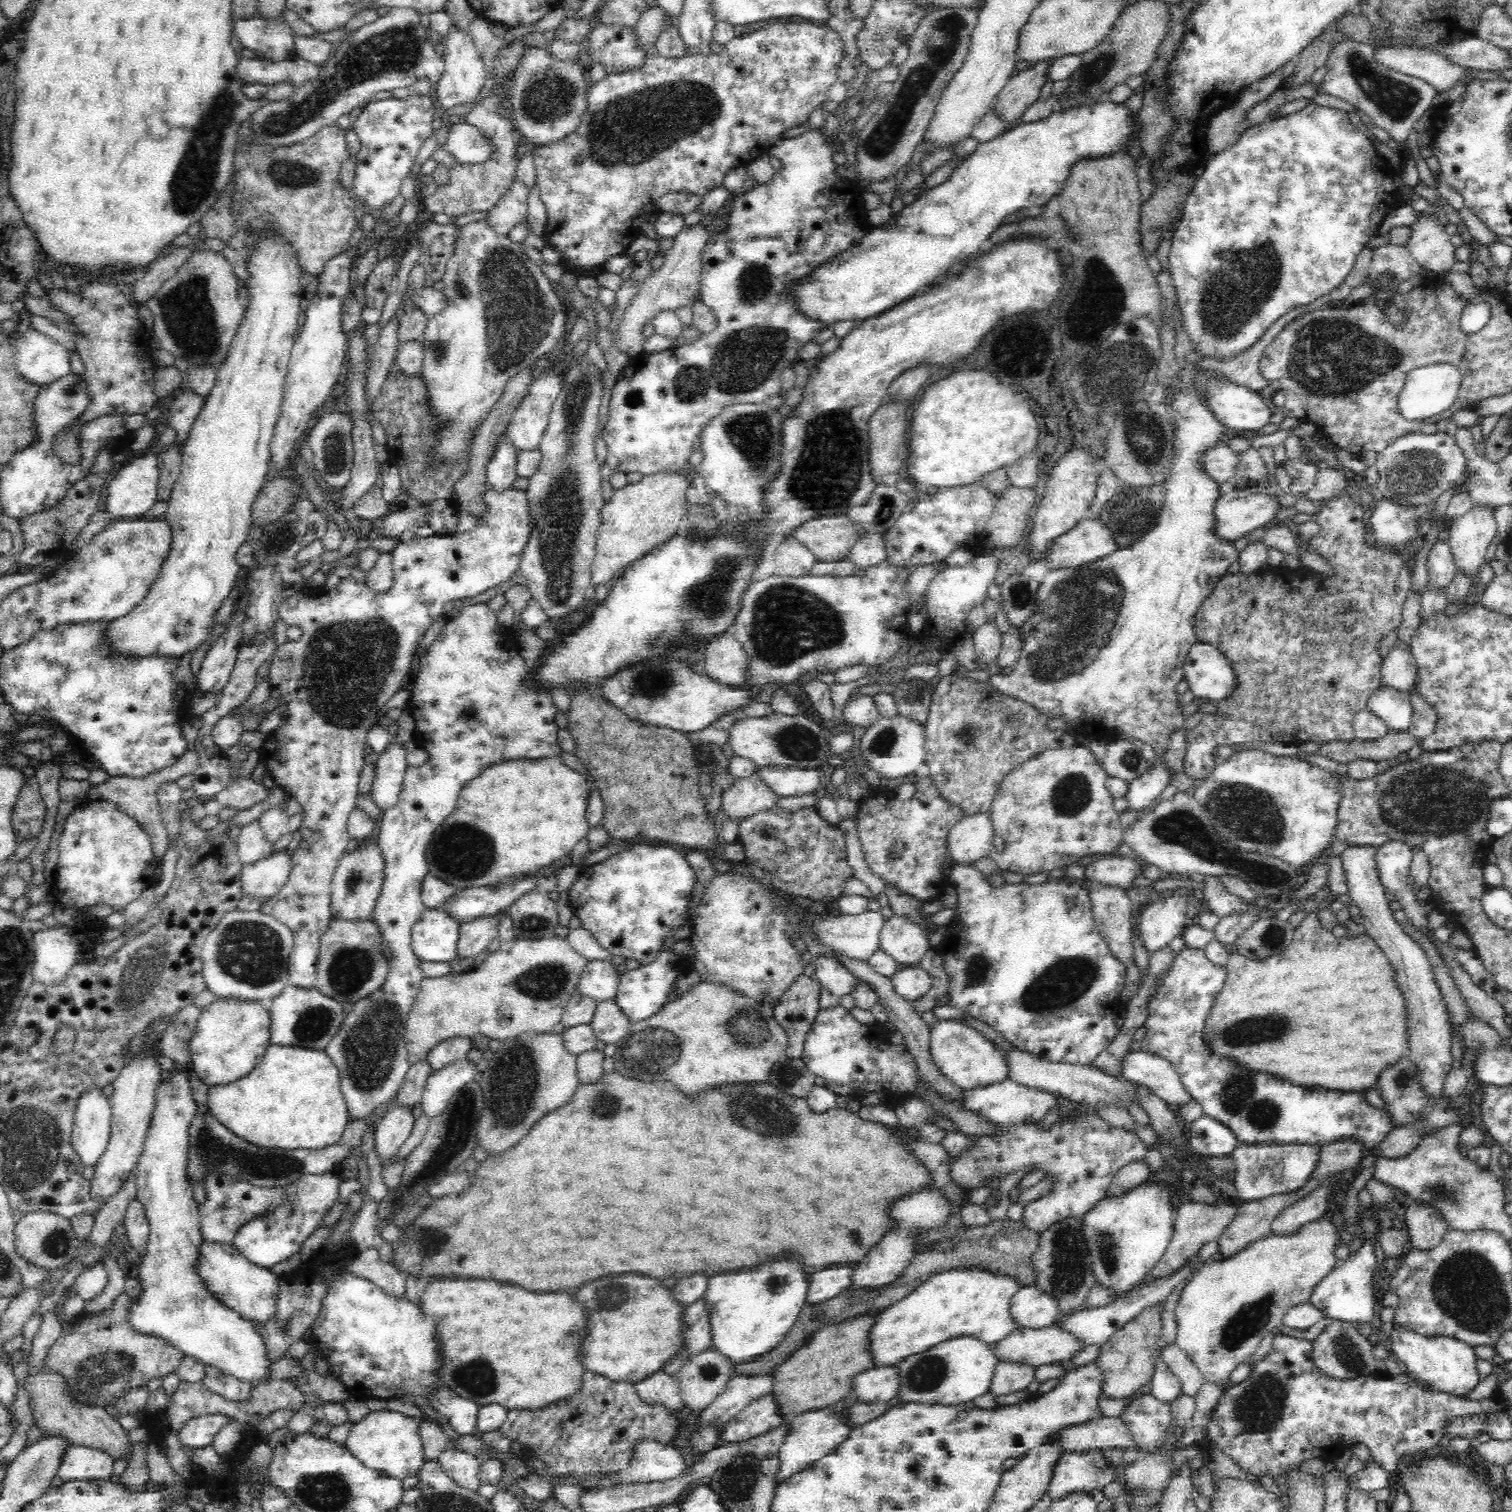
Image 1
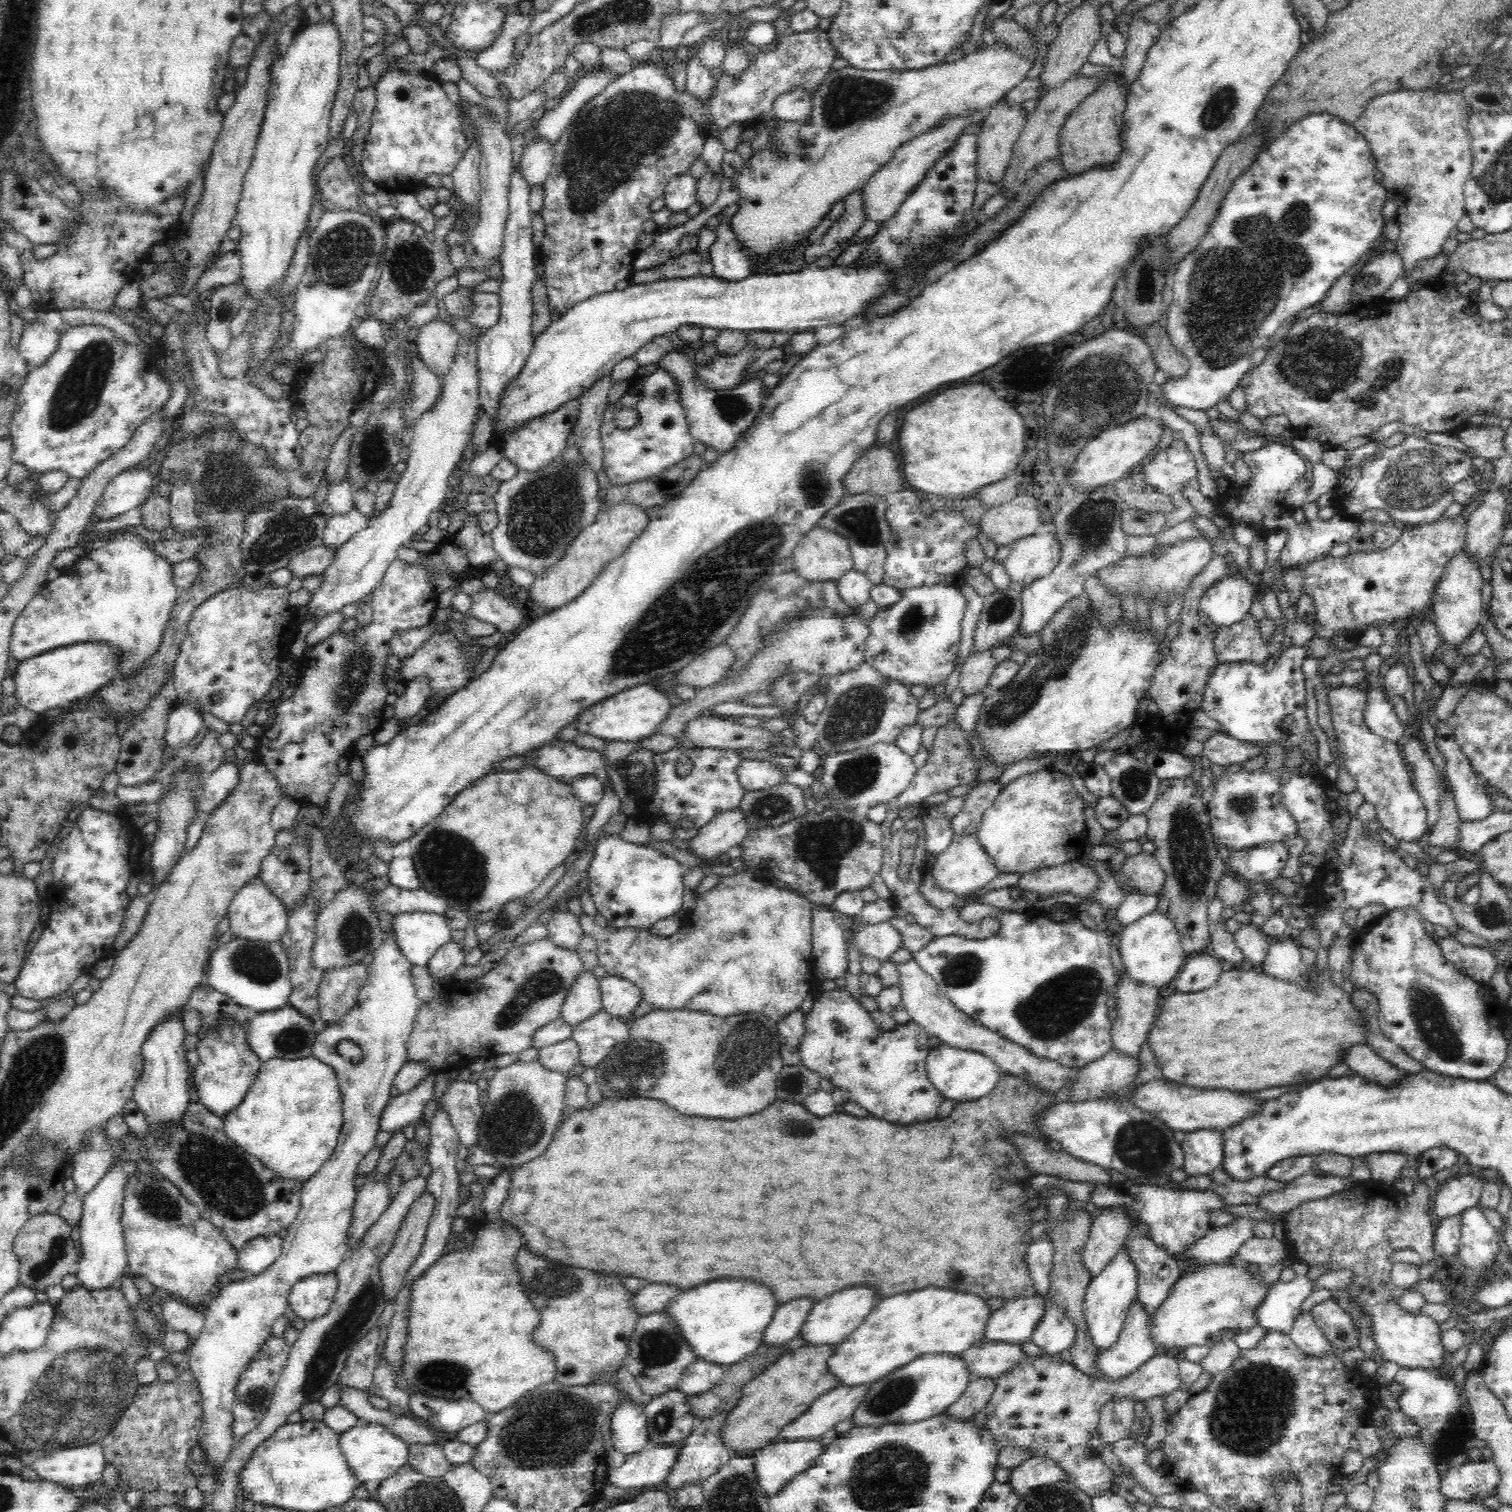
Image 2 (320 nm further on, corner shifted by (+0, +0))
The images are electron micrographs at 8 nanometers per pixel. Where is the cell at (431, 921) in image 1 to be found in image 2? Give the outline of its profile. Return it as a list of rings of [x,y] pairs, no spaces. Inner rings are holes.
[[[435,912],[398,914],[392,920],[392,929],[400,953],[416,966],[426,966],[435,950],[451,941],[446,919]]]

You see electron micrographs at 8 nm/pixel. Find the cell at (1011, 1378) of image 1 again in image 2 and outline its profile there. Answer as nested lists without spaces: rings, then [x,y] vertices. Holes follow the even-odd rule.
[[[978,1377],[970,1380],[963,1394],[950,1404],[944,1415],[959,1421],[973,1421],[978,1412],[983,1411],[994,1392],[994,1379]]]

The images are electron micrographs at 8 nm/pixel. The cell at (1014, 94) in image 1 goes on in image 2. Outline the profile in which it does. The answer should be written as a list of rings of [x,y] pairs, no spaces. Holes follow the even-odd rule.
[[[999,101],[988,109],[976,147],[976,166],[979,179],[997,184],[1004,178],[1005,170],[1008,168],[1015,142],[1022,133],[1024,120],[1026,120],[1026,118],[1027,115],[1020,105],[1017,107],[1014,107],[1014,105],[1008,107],[1008,104]]]

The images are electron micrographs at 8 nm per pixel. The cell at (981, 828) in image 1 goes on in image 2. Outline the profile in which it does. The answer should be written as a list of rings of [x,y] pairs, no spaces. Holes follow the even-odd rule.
[[[955,834],[952,844],[938,855],[933,865],[931,874],[938,889],[953,892],[958,900],[972,896],[999,875],[994,859],[983,850],[983,846],[979,844],[979,838],[975,834],[972,836]]]

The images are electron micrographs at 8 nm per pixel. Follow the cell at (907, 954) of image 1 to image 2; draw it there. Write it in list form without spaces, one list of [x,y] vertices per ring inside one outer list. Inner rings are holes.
[[[890,922],[862,924],[851,934],[851,938],[862,956],[872,956],[882,961],[888,961],[902,945],[900,933]]]

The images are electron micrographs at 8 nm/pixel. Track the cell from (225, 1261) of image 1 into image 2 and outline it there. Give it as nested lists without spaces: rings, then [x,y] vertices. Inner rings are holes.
[[[131,1167],[126,1170],[123,1193],[120,1222],[128,1270],[147,1278],[156,1289],[168,1290],[173,1299],[186,1298],[192,1302],[202,1302],[216,1288],[216,1280],[228,1270],[236,1268],[237,1252],[234,1252],[235,1248],[232,1248],[230,1241],[200,1214],[200,1209],[171,1180],[164,1176],[154,1177],[151,1172],[142,1172]]]

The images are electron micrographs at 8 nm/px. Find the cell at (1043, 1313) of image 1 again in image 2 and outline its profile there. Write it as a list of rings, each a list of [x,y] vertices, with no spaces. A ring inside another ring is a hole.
[[[1042,1296],[1018,1298],[992,1311],[985,1327],[983,1340],[995,1344],[1016,1344],[1030,1340],[1043,1318],[1045,1300]]]

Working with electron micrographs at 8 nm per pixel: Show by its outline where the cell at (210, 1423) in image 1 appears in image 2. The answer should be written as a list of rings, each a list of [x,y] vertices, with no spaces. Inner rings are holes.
[[[272,1332],[267,1337],[267,1340],[264,1341],[263,1346],[256,1352],[256,1356],[253,1357],[248,1368],[239,1377],[238,1385],[235,1388],[236,1403],[233,1406],[233,1430],[236,1440],[242,1439],[246,1434],[250,1434],[264,1419],[264,1415],[269,1409],[276,1383],[280,1375],[282,1375],[290,1352],[290,1344],[284,1341],[283,1337],[278,1337]]]

